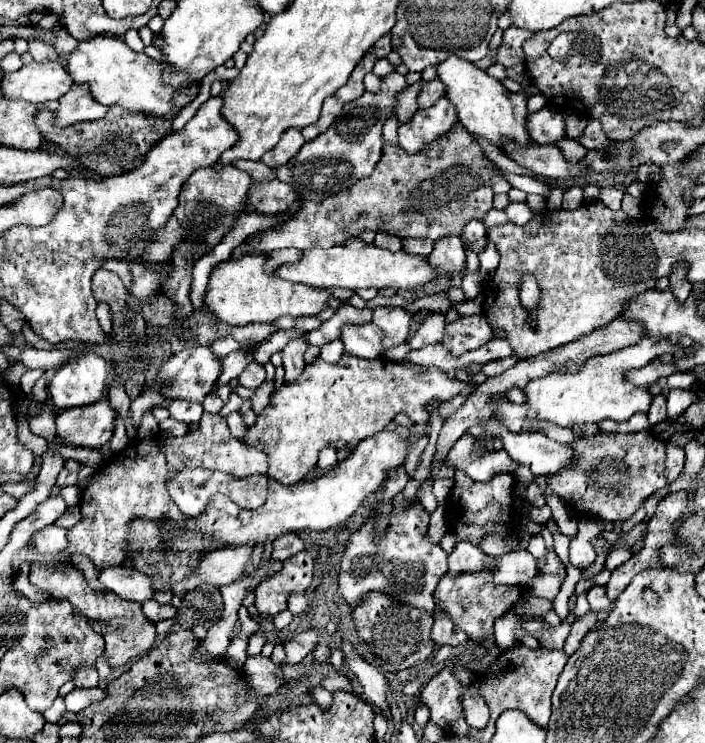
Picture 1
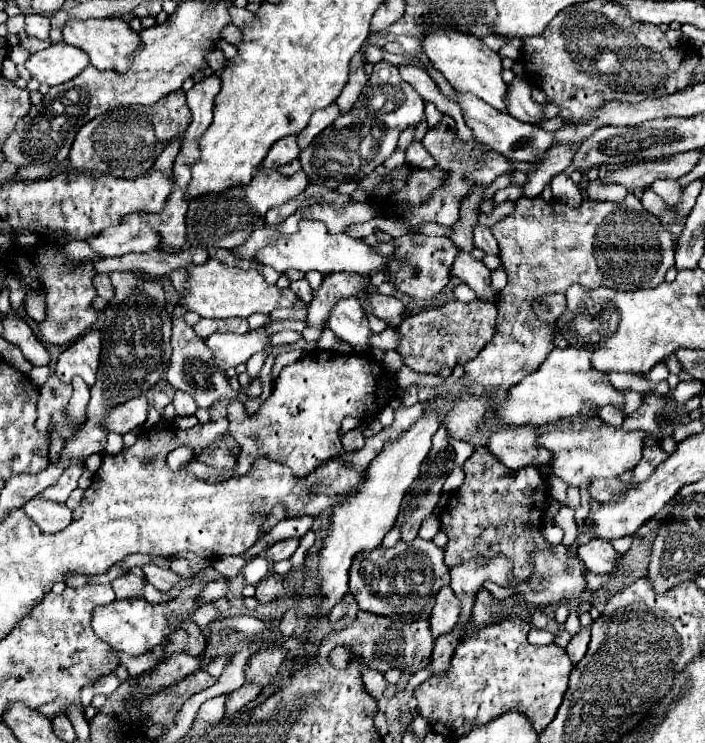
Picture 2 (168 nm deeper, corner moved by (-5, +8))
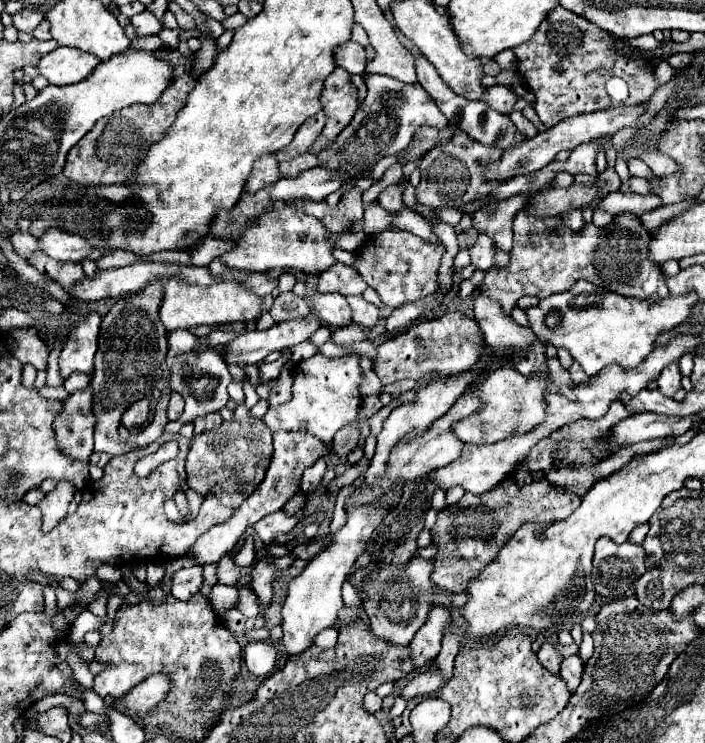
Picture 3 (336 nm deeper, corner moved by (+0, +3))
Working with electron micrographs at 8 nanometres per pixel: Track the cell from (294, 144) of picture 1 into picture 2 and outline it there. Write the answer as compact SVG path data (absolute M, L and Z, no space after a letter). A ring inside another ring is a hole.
M286 136L286 138L278 140L278 144L274 144L270 148L268 156L262 162L262 168L264 170L276 170L276 166L290 164L298 154L300 154L300 148L296 144L296 136Z

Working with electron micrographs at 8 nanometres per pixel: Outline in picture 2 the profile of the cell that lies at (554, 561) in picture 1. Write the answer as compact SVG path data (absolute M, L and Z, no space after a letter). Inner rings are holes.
M479 446L475 448L474 453L463 465L464 484L460 486L460 490L450 496L448 500L448 510L440 514L440 530L446 532L448 546L446 546L446 564L448 568L454 568L466 560L472 560L476 556L506 556L510 558L512 566L514 566L514 576L508 582L508 586L514 586L518 582L522 582L526 576L530 576L530 556L534 556L536 552L550 548L550 542L542 536L540 526L542 526L542 516L548 504L548 484L546 480L542 482L540 470L538 468L524 468L524 470L510 470L504 464L500 464L486 447Z

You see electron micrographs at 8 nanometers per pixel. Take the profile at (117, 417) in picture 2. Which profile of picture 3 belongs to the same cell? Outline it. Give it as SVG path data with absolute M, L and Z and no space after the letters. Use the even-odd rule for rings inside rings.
M137 401L137 405L131 405L131 409L123 415L121 425L125 427L133 427L133 425L141 425L147 421L149 415L149 401Z

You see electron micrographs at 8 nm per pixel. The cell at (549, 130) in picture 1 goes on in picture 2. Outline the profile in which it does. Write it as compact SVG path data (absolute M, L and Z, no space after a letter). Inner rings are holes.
M516 76L510 82L510 96L506 96L506 106L508 112L518 120L536 124L538 120L542 120L542 106L530 98L530 90L530 84L526 84L524 78Z

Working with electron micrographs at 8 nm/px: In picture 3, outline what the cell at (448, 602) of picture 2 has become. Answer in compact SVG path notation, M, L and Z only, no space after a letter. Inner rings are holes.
M435 605L429 611L425 625L415 633L415 637L409 645L413 649L413 659L415 659L417 669L429 665L437 657L439 645L441 645L441 639L443 639L443 629L445 629L447 623L449 623L447 607Z

